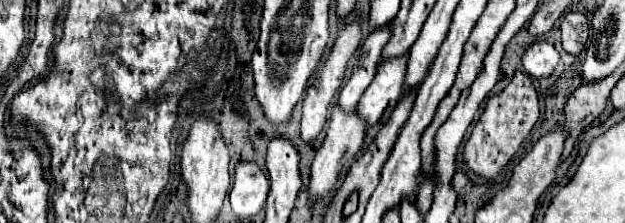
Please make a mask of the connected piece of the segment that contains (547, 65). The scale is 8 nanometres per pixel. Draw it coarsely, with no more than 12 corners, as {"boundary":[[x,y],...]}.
{"boundary":[[547,41],[525,49],[523,67],[535,79],[551,77],[559,51]]}

